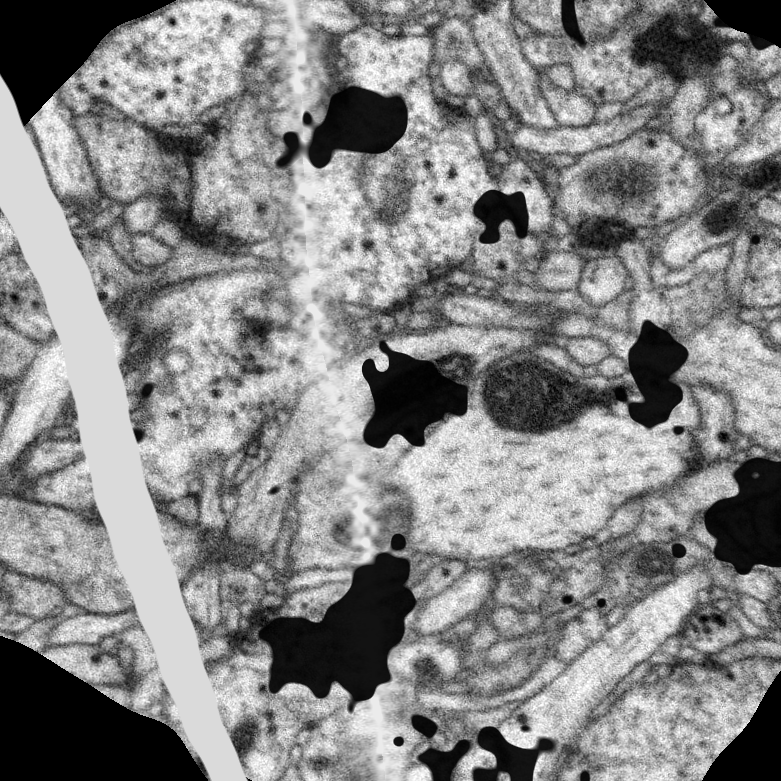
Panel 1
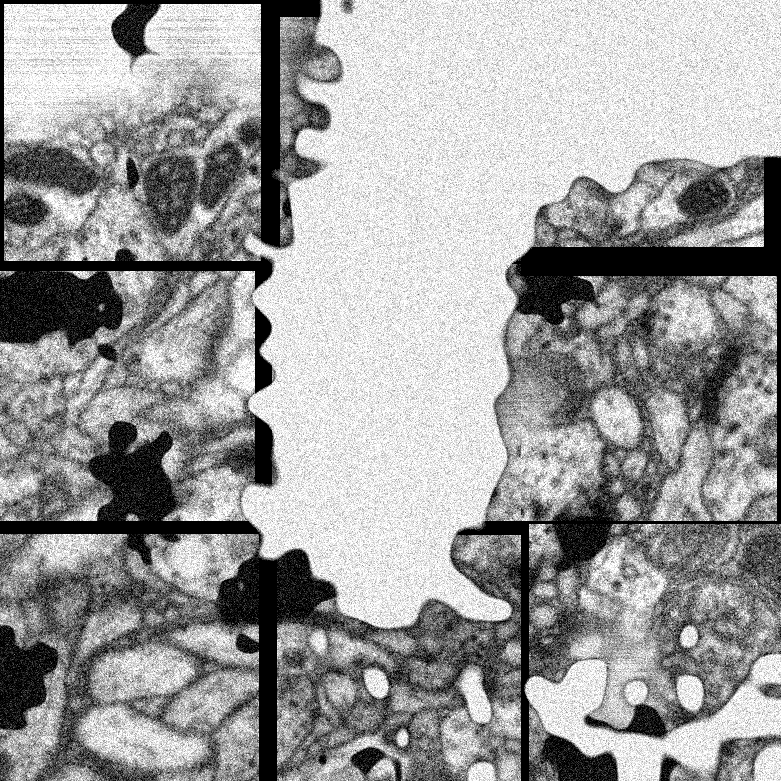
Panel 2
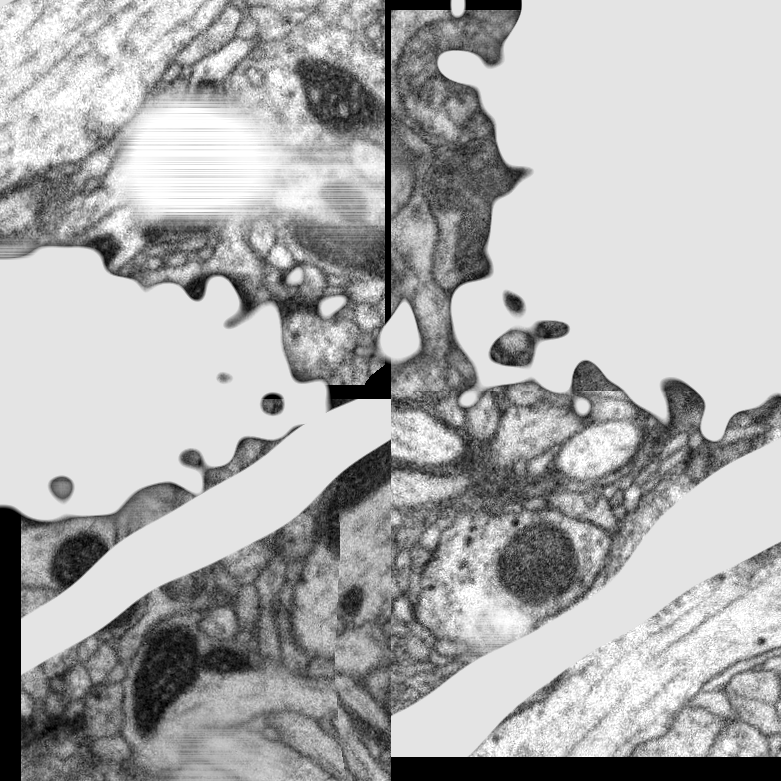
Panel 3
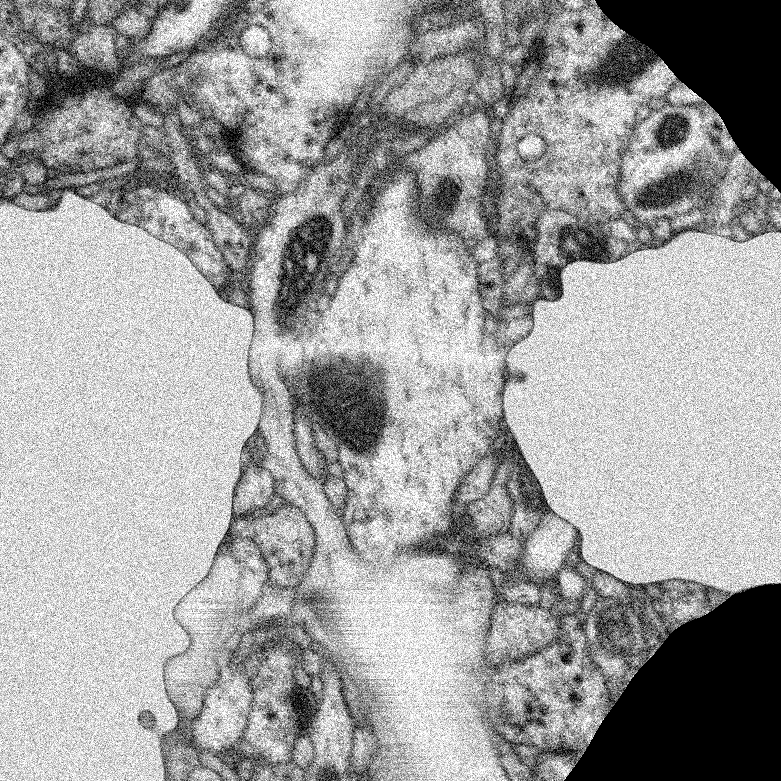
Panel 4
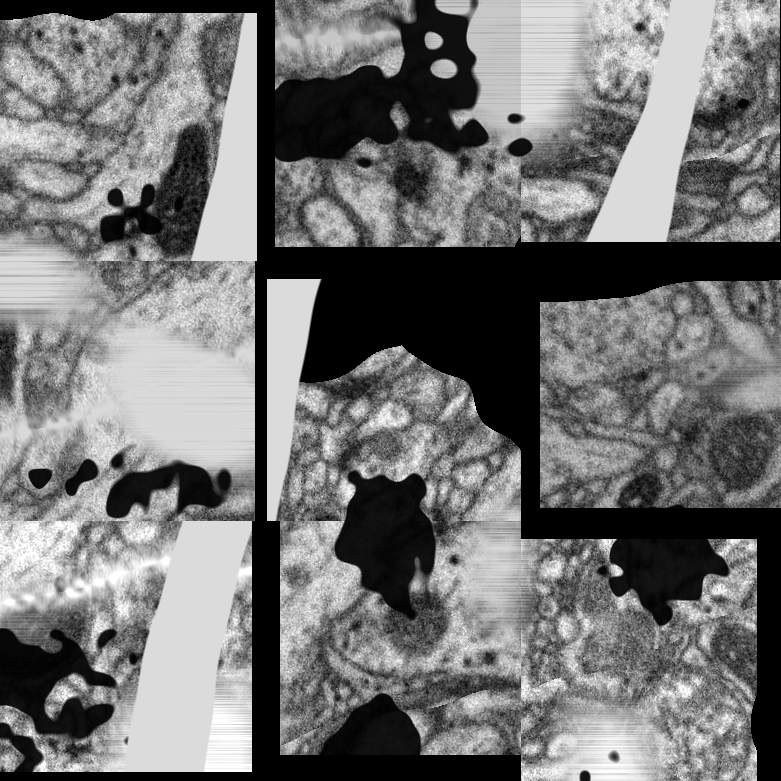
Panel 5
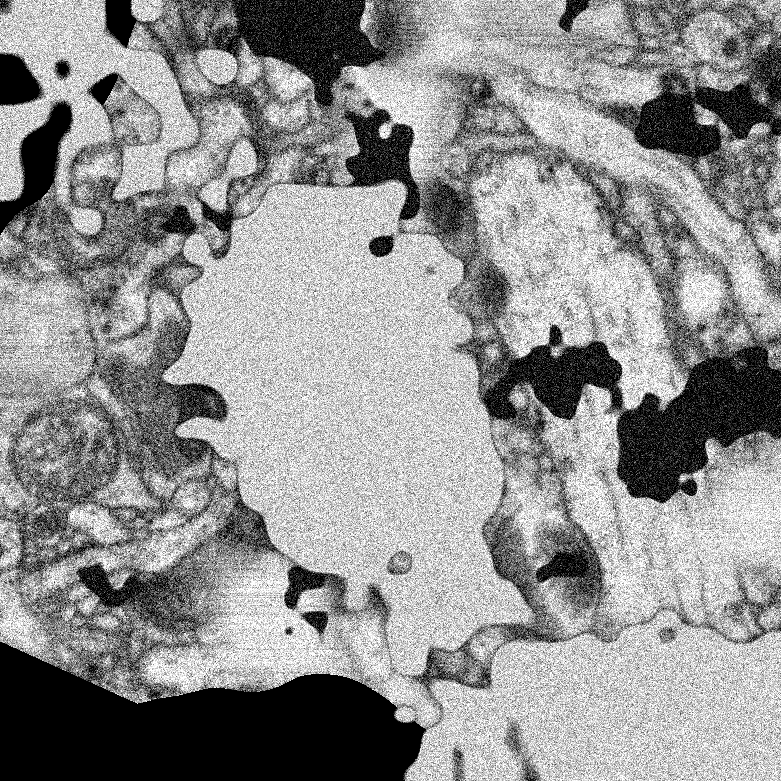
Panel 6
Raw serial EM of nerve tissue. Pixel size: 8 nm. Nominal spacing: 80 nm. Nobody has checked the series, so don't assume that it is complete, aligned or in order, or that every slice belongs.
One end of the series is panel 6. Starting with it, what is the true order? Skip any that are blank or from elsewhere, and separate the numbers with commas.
6, 3, 5, 2, 4, 1

